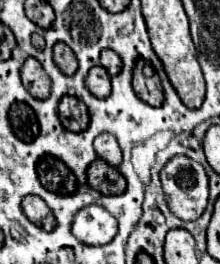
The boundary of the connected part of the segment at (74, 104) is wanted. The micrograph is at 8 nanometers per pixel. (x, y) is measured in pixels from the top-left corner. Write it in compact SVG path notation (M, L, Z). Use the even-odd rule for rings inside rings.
M62 96L60 106L58 106L58 116L60 116L62 126L72 132L82 132L90 124L88 108L76 96Z

